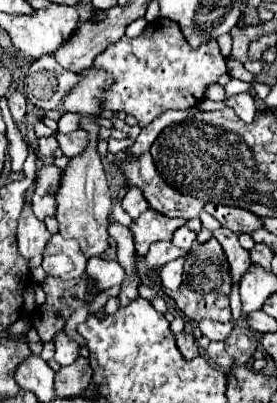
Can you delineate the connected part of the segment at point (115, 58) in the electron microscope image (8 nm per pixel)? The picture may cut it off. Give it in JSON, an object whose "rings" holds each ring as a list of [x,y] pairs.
{"rings":[[[160,17],[148,23],[140,37],[122,37],[114,45],[106,47],[106,51],[94,59],[94,69],[110,73],[114,79],[108,91],[104,91],[102,105],[110,111],[134,115],[138,125],[146,127],[168,109],[196,107],[204,99],[206,87],[218,83],[218,77],[228,73],[228,59],[222,55],[216,39],[192,49],[186,43],[178,23]]]}

